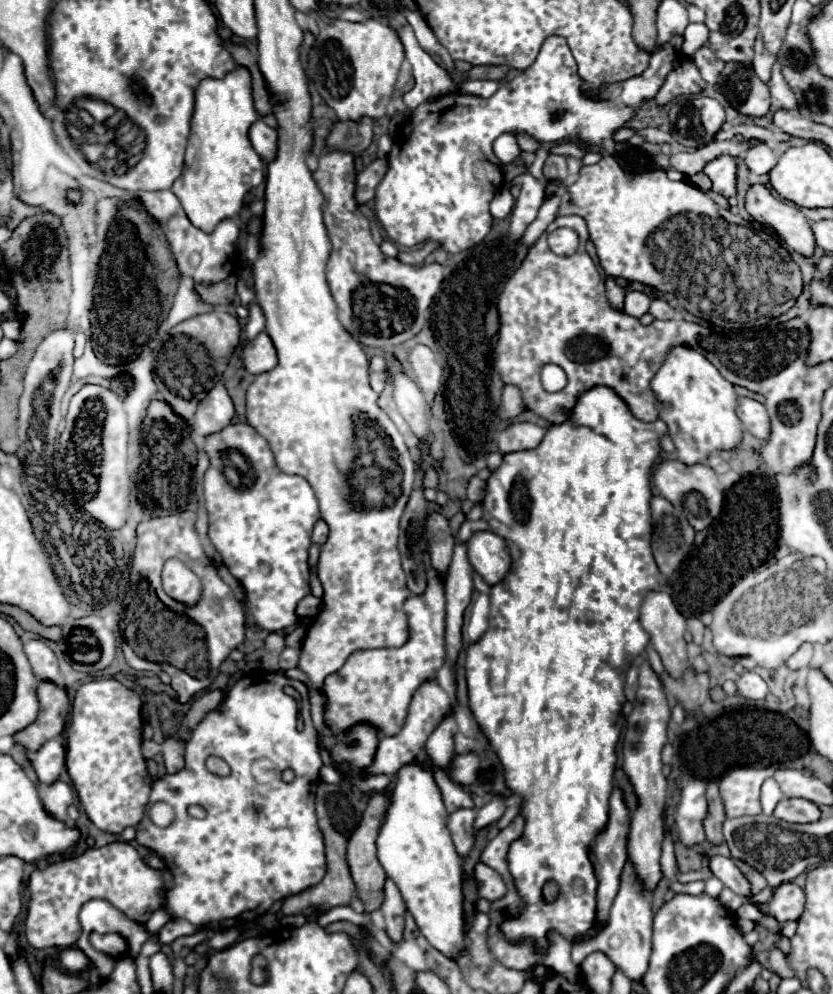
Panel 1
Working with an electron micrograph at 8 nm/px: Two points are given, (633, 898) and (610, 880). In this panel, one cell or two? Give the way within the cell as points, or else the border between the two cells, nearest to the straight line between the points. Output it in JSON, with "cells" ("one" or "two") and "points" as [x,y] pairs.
{"cells":"two","points":[[600,926],[605,925],[608,921],[610,908],[620,891],[624,866],[628,863]]}

